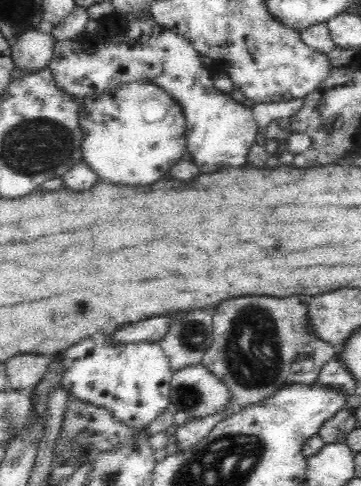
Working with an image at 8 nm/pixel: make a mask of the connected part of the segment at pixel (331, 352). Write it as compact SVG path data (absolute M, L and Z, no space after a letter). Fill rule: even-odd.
M236 297L232 301L222 301L216 307L214 319L212 319L212 345L200 359L200 363L210 370L214 376L226 384L230 392L230 401L224 405L224 409L219 413L212 413L206 417L189 417L176 429L177 447L179 450L190 449L200 441L204 441L213 427L224 418L230 417L233 413L238 413L247 405L258 403L268 399L279 389L292 384L314 384L322 367L327 361L336 356L336 347L328 342L320 340L312 330L312 324L306 317L308 311L308 297Z

